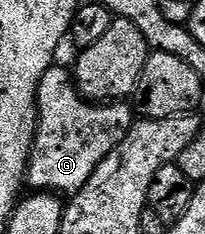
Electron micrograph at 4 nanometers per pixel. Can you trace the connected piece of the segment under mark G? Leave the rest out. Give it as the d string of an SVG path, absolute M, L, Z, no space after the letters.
M54 64L42 75L36 100L35 143L28 160L28 185L39 192L72 195L83 188L97 166L126 138L135 123L135 112L126 101L94 102L83 99L74 85L72 73Z

